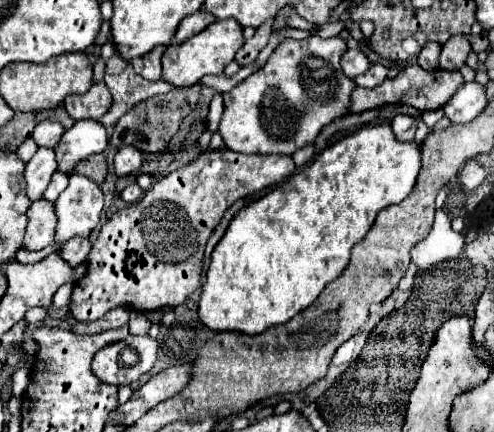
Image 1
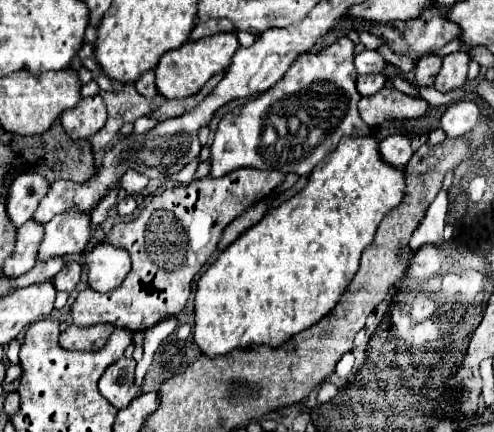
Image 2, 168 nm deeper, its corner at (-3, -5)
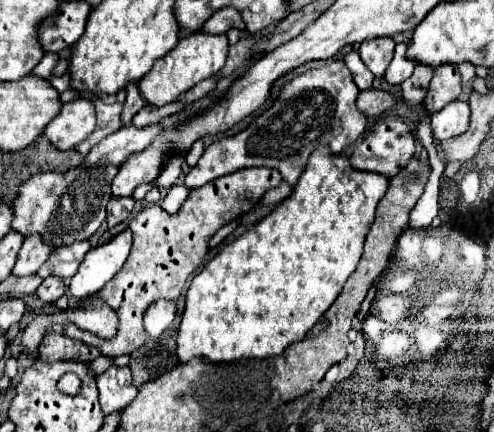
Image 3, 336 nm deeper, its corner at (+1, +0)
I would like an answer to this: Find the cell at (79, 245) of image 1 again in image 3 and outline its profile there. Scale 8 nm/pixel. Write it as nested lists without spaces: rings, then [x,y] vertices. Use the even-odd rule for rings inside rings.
[[[50,275],[50,277],[46,277],[46,279],[42,281],[42,285],[38,287],[36,295],[38,295],[42,301],[46,301],[46,303],[56,303],[56,301],[64,295],[64,291],[66,291],[64,281],[62,281],[60,277]]]

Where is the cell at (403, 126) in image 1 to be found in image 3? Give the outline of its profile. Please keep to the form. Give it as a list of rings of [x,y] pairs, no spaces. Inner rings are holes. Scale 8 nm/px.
[[[384,119],[354,149],[350,161],[352,167],[360,171],[376,171],[394,177],[414,153],[414,137],[408,125],[400,119]]]

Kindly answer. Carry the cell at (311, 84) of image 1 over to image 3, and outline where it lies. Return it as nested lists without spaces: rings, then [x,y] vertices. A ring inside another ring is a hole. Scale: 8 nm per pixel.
[[[332,59],[322,69],[310,69],[296,75],[292,81],[280,87],[274,103],[260,117],[256,117],[250,127],[236,135],[224,135],[204,149],[196,167],[192,167],[186,175],[186,187],[202,187],[212,179],[230,175],[244,167],[276,169],[280,171],[282,179],[294,187],[304,173],[310,153],[318,145],[330,145],[332,153],[342,153],[364,133],[368,121],[356,107],[358,93],[360,89],[356,87],[342,59]]]

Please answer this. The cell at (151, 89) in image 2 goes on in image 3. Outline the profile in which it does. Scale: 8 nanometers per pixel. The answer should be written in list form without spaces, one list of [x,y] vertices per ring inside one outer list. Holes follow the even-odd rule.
[[[128,83],[126,85],[126,101],[124,101],[124,125],[130,125],[132,117],[142,109],[146,107],[146,99],[142,97],[140,89],[138,89],[138,83]]]

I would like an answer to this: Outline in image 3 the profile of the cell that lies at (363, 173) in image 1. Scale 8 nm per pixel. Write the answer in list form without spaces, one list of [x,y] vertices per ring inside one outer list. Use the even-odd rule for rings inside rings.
[[[328,145],[314,149],[304,175],[292,189],[290,197],[262,221],[252,225],[244,235],[226,245],[192,279],[176,339],[180,363],[188,363],[194,357],[204,357],[206,361],[236,361],[246,357],[264,359],[280,355],[290,343],[300,341],[326,313],[348,277],[356,271],[362,257],[364,237],[374,223],[376,205],[388,191],[388,183],[390,179],[380,173],[354,169],[348,157],[330,153]]]

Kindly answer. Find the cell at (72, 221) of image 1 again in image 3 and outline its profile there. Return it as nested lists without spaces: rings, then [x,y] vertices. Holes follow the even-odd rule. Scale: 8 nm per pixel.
[[[40,233],[28,235],[18,253],[18,261],[16,261],[12,273],[14,275],[34,275],[52,251],[54,251],[54,247],[50,243],[46,243]]]

